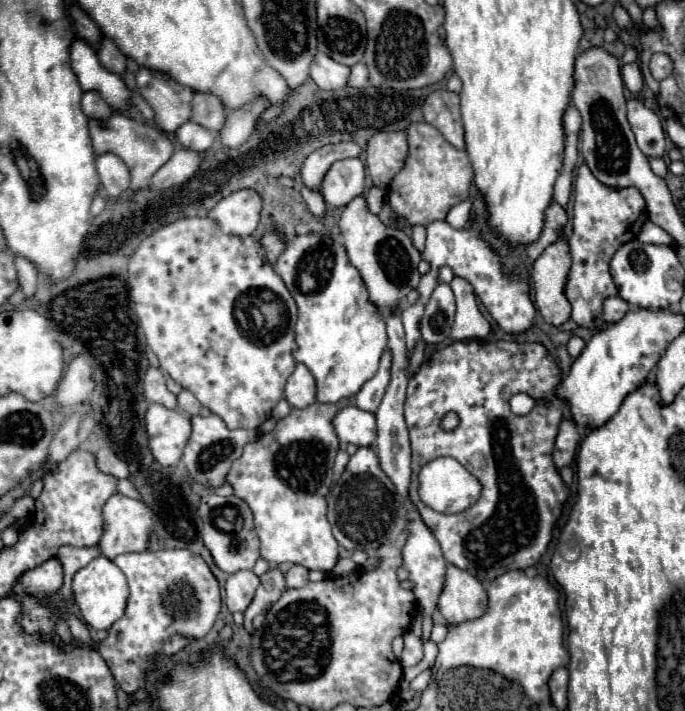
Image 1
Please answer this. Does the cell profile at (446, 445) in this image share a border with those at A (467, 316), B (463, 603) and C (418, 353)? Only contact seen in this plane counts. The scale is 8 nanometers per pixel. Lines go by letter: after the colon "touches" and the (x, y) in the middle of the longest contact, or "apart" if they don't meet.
A: touches (466, 340)
B: touches (467, 571)
C: touches (420, 364)

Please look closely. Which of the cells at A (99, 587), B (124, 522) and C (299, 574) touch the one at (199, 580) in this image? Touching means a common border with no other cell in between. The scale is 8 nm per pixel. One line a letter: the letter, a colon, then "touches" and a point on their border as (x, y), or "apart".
A: touches (128, 595)
B: touches (129, 552)
C: apart

